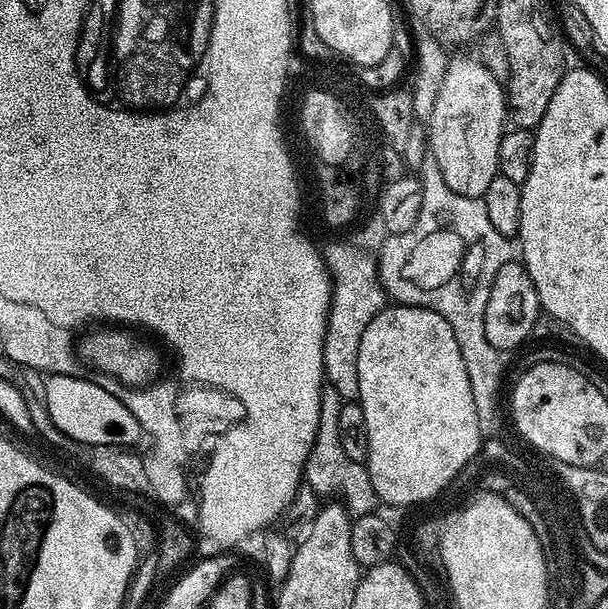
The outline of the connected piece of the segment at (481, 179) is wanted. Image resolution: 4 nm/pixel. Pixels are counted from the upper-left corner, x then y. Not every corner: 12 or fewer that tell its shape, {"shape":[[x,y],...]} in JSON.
{"shape":[[453,56],[427,140],[454,193],[498,174],[505,88]]}

